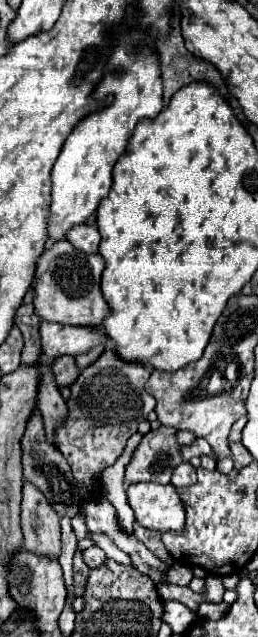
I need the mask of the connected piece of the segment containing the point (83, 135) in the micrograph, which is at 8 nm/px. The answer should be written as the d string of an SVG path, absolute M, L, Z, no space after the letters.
M129 32L129 38L121 40L121 48L113 50L105 78L95 90L97 98L109 94L115 96L113 104L105 106L101 112L89 114L79 126L69 134L63 150L53 166L53 204L49 208L49 228L47 234L53 242L67 240L67 230L77 224L85 224L91 214L95 214L101 198L107 196L111 188L111 172L119 156L125 152L129 138L141 118L153 118L155 112L161 112L163 86L159 76L157 54L149 48L133 52L133 44L141 38L139 32Z

